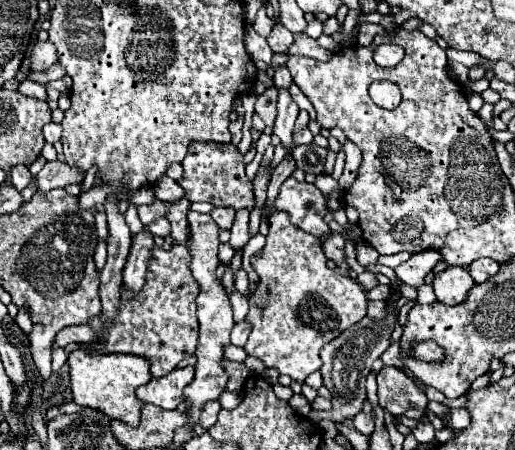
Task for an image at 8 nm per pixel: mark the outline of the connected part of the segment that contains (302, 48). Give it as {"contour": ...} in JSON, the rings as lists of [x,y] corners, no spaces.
{"contour":[[[306,33],[294,35],[294,45],[290,47],[290,55],[308,55],[308,47],[312,47],[312,39]]]}

